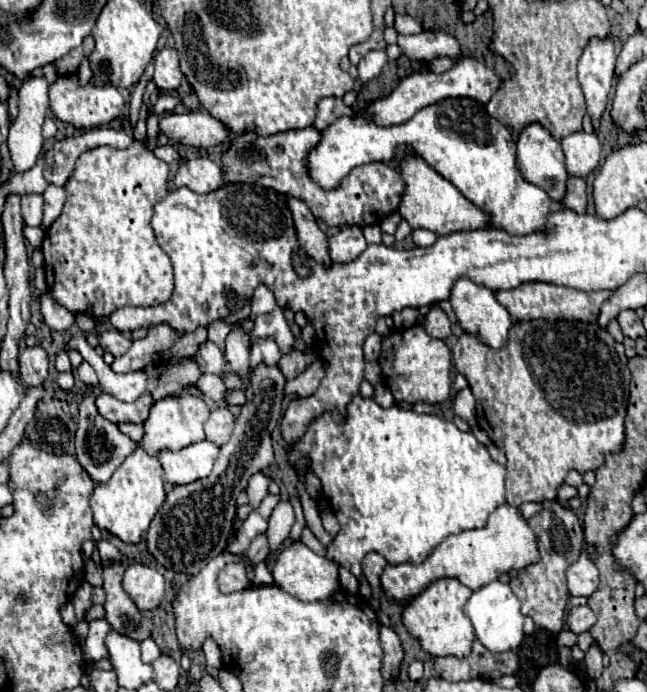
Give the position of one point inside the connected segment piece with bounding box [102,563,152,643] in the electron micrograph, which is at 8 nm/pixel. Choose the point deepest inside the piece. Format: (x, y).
(124, 617)

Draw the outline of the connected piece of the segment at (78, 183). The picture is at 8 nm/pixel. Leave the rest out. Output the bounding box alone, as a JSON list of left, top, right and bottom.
[42,141,174,319]

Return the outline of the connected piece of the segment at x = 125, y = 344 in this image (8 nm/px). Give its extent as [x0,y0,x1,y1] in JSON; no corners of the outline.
[98,329,132,357]

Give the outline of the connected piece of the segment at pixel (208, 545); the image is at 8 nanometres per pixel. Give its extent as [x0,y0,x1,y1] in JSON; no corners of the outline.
[148,367,286,575]

